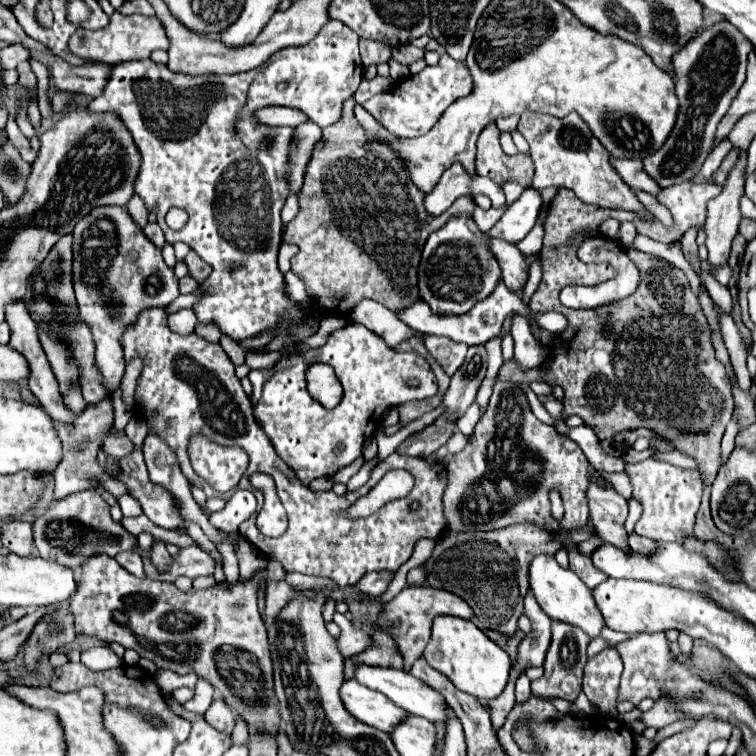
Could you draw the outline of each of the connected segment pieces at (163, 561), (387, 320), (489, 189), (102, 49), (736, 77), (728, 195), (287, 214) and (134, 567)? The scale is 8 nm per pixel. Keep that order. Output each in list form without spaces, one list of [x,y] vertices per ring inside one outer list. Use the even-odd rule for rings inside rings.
[[[158,540],[152,548],[152,562],[156,564],[156,568],[160,568],[160,572],[164,572],[164,568],[168,568],[168,560],[170,560],[170,554],[168,554],[164,542]]]
[[[362,300],[356,310],[350,314],[350,318],[362,326],[366,326],[370,332],[380,336],[386,344],[392,348],[398,346],[408,336],[414,336],[418,332],[410,330],[402,320],[394,316],[394,312],[388,312],[380,302],[376,300]]]
[[[454,164],[442,174],[436,188],[432,188],[432,192],[426,194],[424,208],[428,216],[436,218],[444,214],[452,206],[452,202],[458,200],[460,196],[476,196],[476,194],[490,196],[494,208],[500,208],[506,204],[500,184],[482,176],[476,176],[476,180],[468,180],[468,174],[464,172],[464,168],[460,168],[460,164]]]
[[[114,12],[110,16],[108,26],[100,30],[84,30],[78,28],[70,40],[68,48],[74,56],[100,62],[100,64],[118,64],[128,60],[146,60],[152,50],[168,50],[168,38],[164,36],[164,28],[160,28],[160,20],[148,18],[148,16],[120,16],[120,12]]]
[[[722,20],[704,28],[702,34],[684,46],[684,52],[674,56],[674,72],[678,78],[676,96],[680,100],[678,120],[666,144],[656,154],[642,160],[644,170],[660,188],[690,180],[702,168],[702,162],[714,148],[716,126],[746,80],[746,58],[750,52],[752,44],[748,44],[748,38],[728,20]]]
[[[740,150],[738,154],[738,160],[734,164],[734,168],[730,170],[724,186],[722,186],[722,192],[708,202],[706,206],[706,224],[704,224],[704,232],[706,232],[706,248],[708,248],[708,262],[712,266],[722,266],[728,262],[728,256],[730,256],[730,242],[732,238],[736,236],[738,232],[738,224],[742,220],[742,214],[740,214],[740,198],[744,194],[744,174],[746,174],[746,164],[748,164],[748,158],[746,158],[746,150]]]
[[[294,194],[286,200],[286,204],[282,208],[282,224],[288,224],[296,216],[296,212],[298,212],[298,208],[296,208],[296,194]]]
[[[132,552],[118,554],[118,556],[116,556],[116,562],[118,562],[122,568],[126,568],[130,574],[138,576],[138,578],[144,578],[144,576],[146,576],[146,574],[144,574],[144,568],[142,568],[142,560],[140,560],[136,554],[132,554]]]

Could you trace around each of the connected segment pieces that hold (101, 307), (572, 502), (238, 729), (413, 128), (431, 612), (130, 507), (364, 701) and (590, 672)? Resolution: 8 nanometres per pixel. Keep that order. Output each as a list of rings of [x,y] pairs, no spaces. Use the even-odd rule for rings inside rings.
[[[120,206],[96,208],[76,224],[72,242],[72,284],[78,302],[80,316],[88,320],[92,336],[96,340],[96,362],[108,388],[118,390],[124,374],[122,334],[128,324],[134,324],[138,314],[146,308],[168,306],[178,292],[178,278],[174,270],[162,260],[162,252],[144,236],[138,224]],[[102,274],[106,294],[114,300],[108,304],[102,300]]]
[[[512,380],[496,382],[494,392],[488,404],[484,418],[478,422],[474,434],[468,440],[468,446],[460,454],[448,454],[444,458],[448,468],[448,488],[444,492],[444,516],[448,520],[448,528],[454,532],[476,532],[476,530],[498,530],[514,524],[534,524],[544,530],[558,532],[560,528],[576,530],[588,524],[588,502],[586,490],[590,486],[586,466],[588,460],[570,438],[562,438],[552,426],[542,424],[530,410],[528,400],[520,386]],[[556,488],[562,494],[566,514],[562,522],[556,522],[550,516],[548,492]]]
[[[237,715],[236,716],[236,725],[232,732],[232,745],[245,744],[249,739],[248,726],[245,720]]]
[[[448,54],[440,56],[440,62],[434,66],[426,66],[422,72],[408,76],[396,84],[388,92],[380,92],[374,98],[366,100],[362,106],[394,136],[398,138],[416,138],[428,132],[444,110],[462,96],[468,96],[474,88],[472,76],[468,72],[466,62],[454,60]]]
[[[408,586],[398,596],[394,596],[390,602],[382,604],[382,610],[376,616],[376,620],[370,624],[370,628],[374,628],[374,630],[382,628],[384,632],[388,632],[394,638],[394,642],[398,644],[398,648],[404,654],[404,666],[408,670],[412,666],[412,662],[418,660],[424,646],[428,644],[432,620],[436,616],[458,616],[458,618],[468,620],[468,618],[472,618],[472,610],[468,608],[468,604],[464,604],[464,600],[460,600],[458,596],[452,596],[450,592],[434,590],[428,586]]]
[[[128,494],[120,496],[118,506],[120,506],[124,516],[140,516],[142,514],[142,508],[140,508],[140,504],[138,504],[138,500],[134,496],[128,496]]]
[[[346,680],[342,684],[340,698],[356,720],[386,734],[392,734],[394,728],[406,718],[406,712],[388,700],[382,692],[376,692],[356,680]]]
[[[616,648],[602,650],[586,662],[582,692],[604,714],[618,718],[616,692],[622,674],[622,660]]]

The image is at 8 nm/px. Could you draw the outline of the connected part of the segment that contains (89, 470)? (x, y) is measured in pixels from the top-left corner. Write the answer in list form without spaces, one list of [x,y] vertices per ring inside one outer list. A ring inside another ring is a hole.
[[[104,400],[104,404],[100,404],[98,408],[86,408],[76,418],[76,428],[72,428],[72,432],[68,432],[68,428],[64,428],[64,424],[56,424],[56,430],[60,432],[60,440],[64,446],[64,460],[60,462],[60,468],[56,468],[56,472],[54,472],[54,482],[56,482],[54,498],[64,498],[78,490],[100,488],[98,478],[102,474],[102,468],[98,466],[96,456],[98,456],[100,444],[104,440],[104,432],[108,430],[108,426],[112,422],[114,422],[112,400]]]

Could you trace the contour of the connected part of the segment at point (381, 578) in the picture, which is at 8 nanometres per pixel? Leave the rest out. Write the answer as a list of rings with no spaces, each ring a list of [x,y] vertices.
[[[382,570],[382,572],[368,572],[368,576],[364,576],[356,586],[372,596],[380,596],[388,590],[388,584],[392,582],[394,572],[390,570]]]

